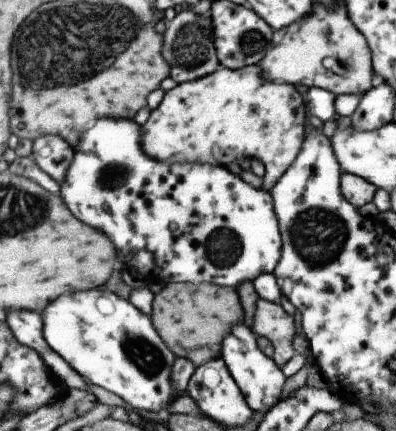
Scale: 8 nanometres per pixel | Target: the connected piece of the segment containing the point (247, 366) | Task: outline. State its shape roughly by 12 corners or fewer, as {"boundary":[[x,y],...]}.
{"boundary":[[232,327],[221,354],[247,404],[265,414],[281,400],[285,373],[257,335]]}

